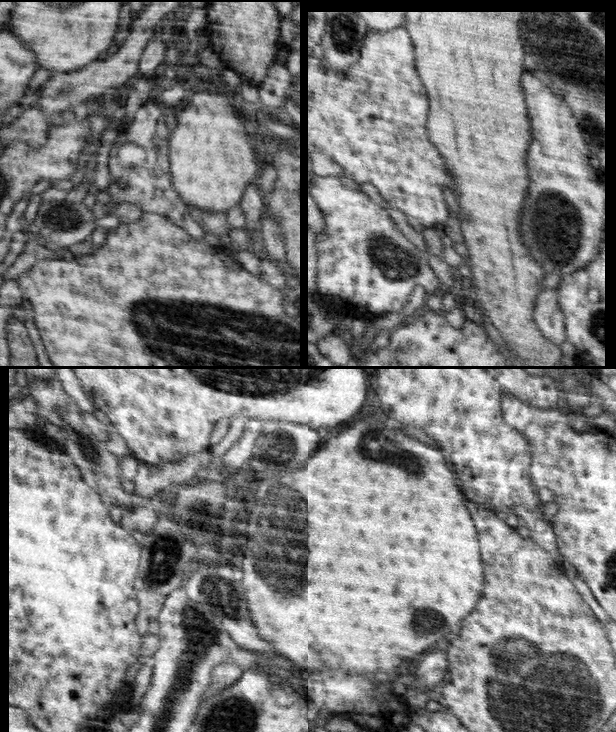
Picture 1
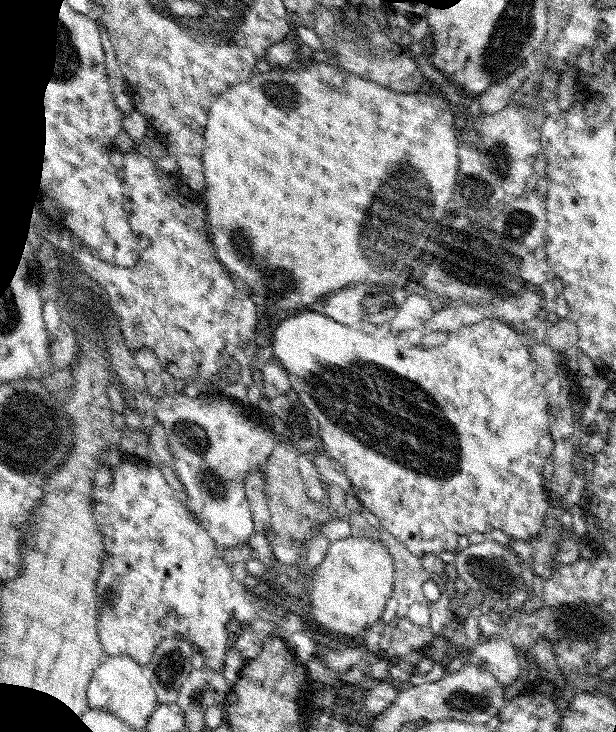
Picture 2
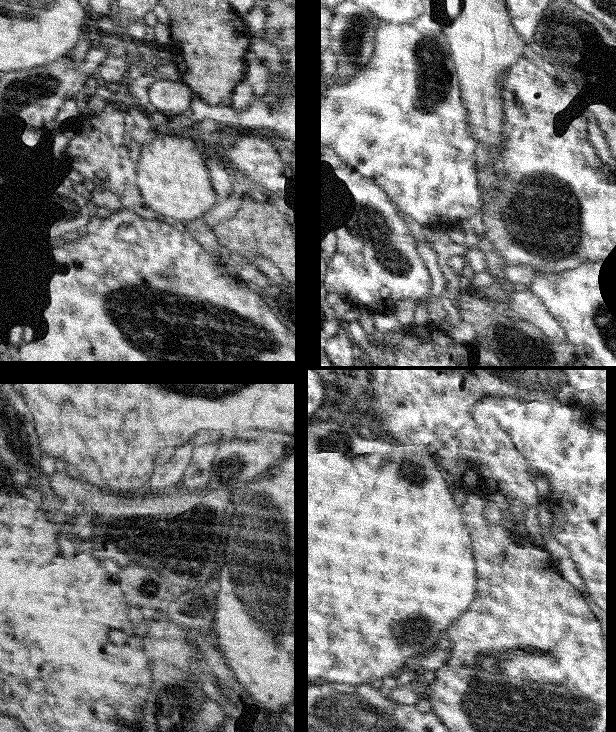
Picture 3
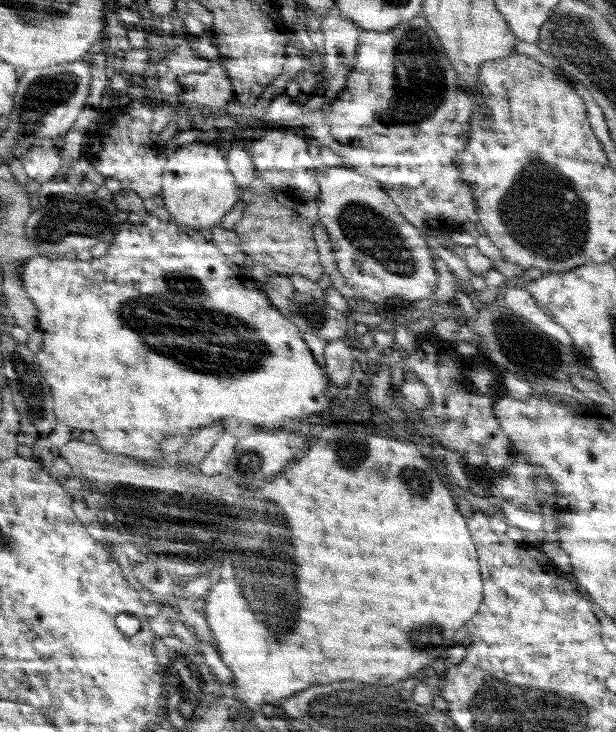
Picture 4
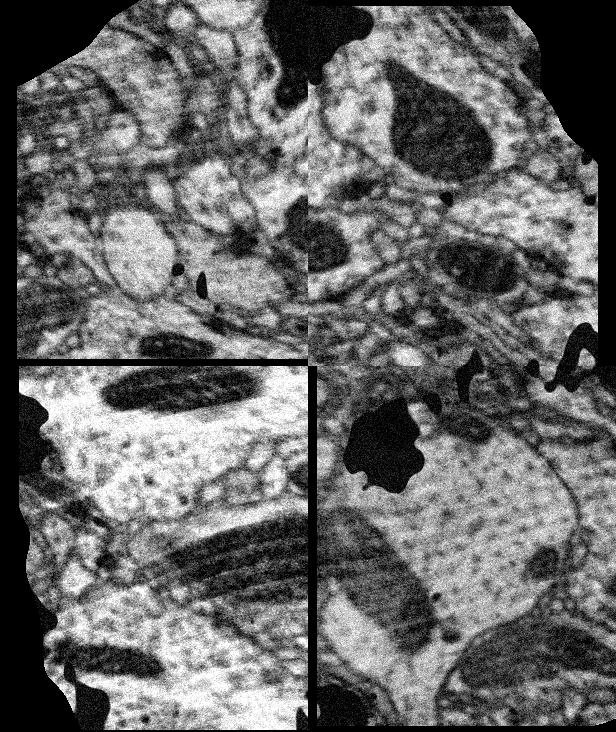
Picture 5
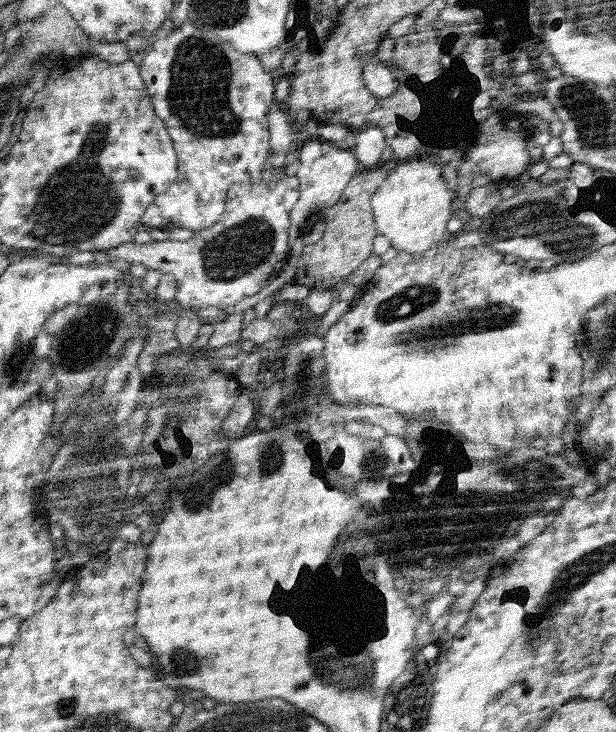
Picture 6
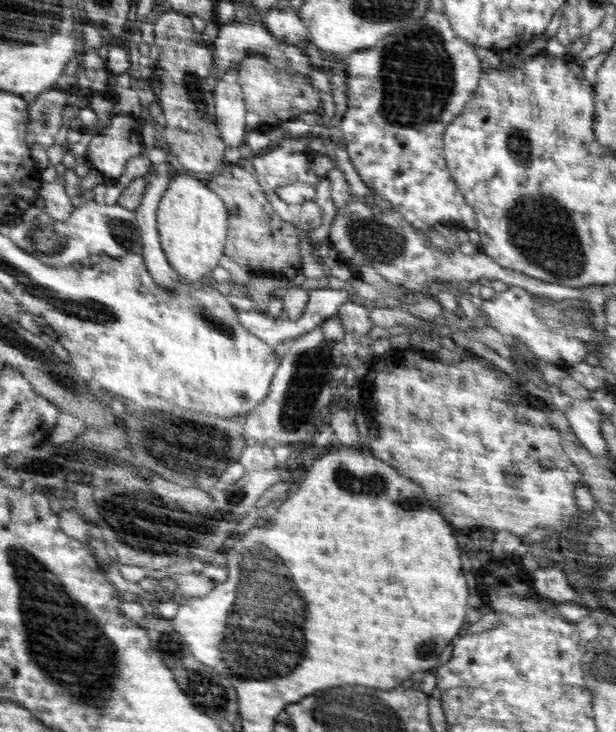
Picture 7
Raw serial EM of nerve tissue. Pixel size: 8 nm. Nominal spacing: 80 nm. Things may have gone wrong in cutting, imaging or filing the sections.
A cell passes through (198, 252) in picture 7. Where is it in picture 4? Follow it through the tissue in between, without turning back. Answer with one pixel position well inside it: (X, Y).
(199, 191)

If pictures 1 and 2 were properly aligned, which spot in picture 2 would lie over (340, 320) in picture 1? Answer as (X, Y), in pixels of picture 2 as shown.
(264, 409)

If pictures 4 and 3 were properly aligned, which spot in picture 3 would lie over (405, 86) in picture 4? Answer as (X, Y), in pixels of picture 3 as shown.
(418, 82)

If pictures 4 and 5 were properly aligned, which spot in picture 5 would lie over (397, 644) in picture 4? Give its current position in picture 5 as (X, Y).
(517, 578)

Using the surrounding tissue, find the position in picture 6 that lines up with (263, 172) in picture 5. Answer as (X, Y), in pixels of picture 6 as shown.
(275, 176)

